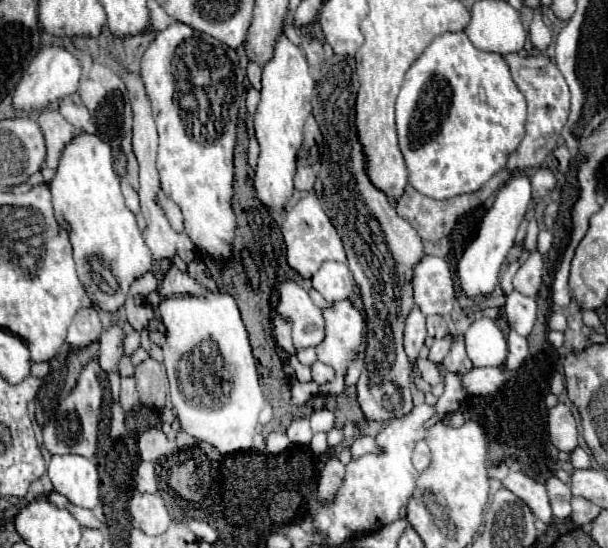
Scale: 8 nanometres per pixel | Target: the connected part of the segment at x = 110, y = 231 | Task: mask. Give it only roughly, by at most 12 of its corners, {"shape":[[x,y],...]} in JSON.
{"shape":[[81,131],[49,183],[105,311],[151,271],[111,147]]}

